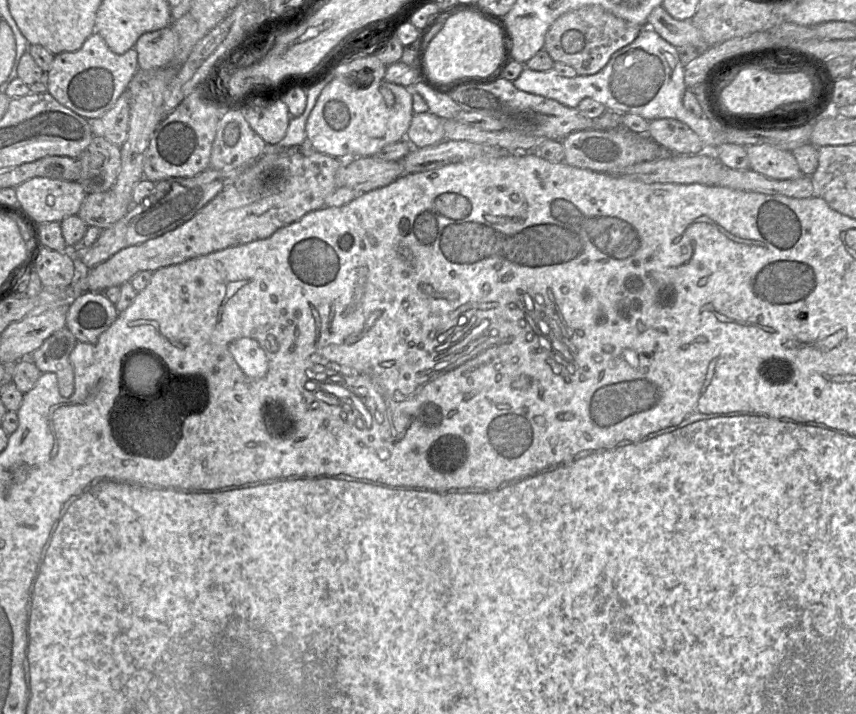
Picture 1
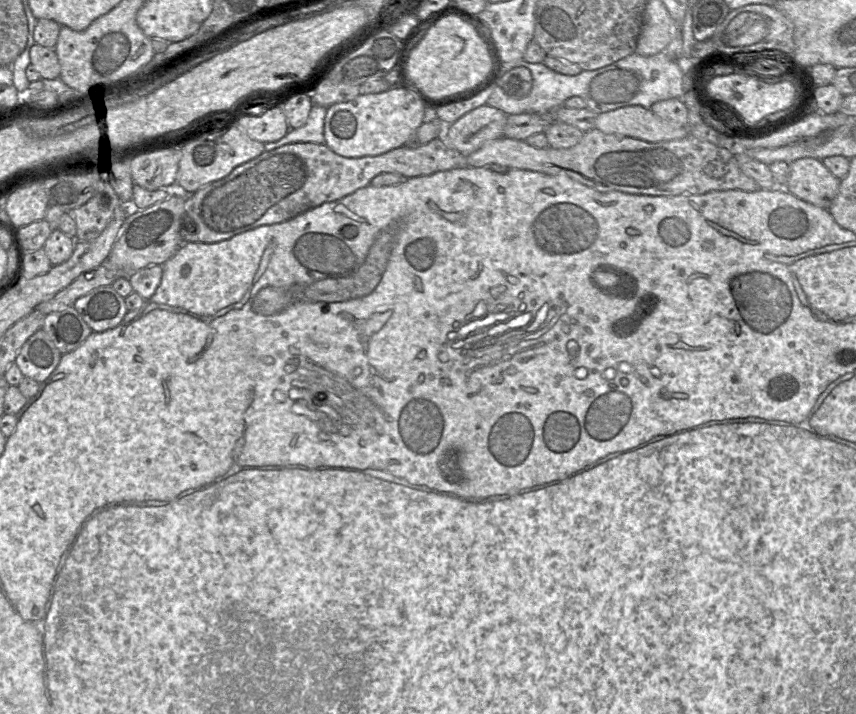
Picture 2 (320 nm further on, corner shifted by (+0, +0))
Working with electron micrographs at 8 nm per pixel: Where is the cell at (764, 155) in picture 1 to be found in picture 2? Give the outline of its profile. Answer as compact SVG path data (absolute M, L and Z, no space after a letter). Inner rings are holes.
M800 158L789 163L786 190L815 206L828 209L838 193L840 179L816 158Z

